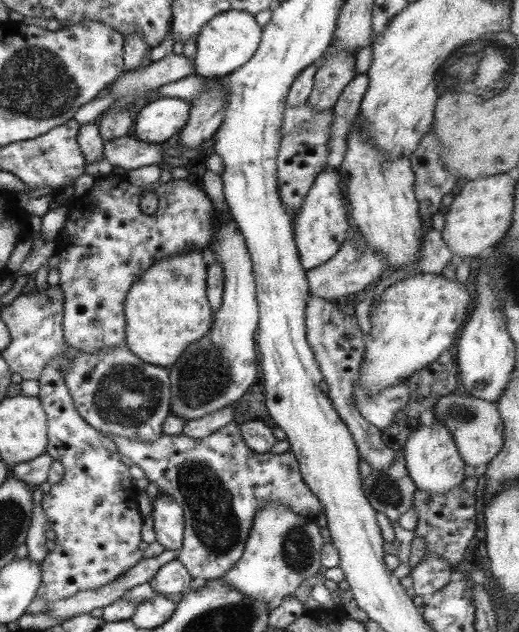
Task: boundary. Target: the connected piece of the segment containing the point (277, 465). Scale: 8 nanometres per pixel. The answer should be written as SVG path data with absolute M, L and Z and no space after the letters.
M234 422L200 440L181 433L150 443L116 435L109 439L120 456L142 469L144 482L154 483L183 509L183 539L176 560L192 578L218 580L240 559L254 515L264 500L277 501L297 515L321 521L320 500L306 487L293 454L253 453L242 442Z

